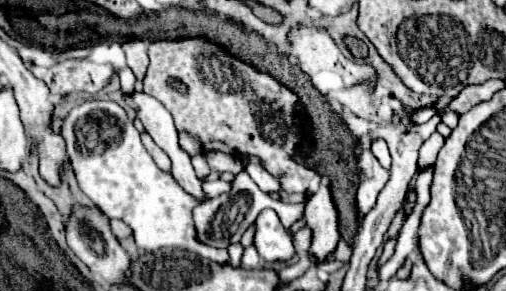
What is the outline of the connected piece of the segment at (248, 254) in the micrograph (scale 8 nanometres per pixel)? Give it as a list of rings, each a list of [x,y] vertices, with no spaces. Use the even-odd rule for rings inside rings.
[[[249,246],[249,248],[243,250],[241,264],[243,264],[245,268],[257,268],[257,266],[259,266],[259,254],[257,254],[257,250],[255,250],[253,246]]]

